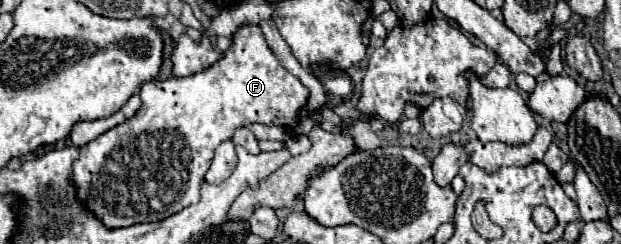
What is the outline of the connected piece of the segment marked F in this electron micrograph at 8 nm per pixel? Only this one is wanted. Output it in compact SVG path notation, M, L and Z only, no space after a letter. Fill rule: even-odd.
M243 24L237 28L237 32L233 34L231 38L231 46L227 52L223 52L223 56L209 68L205 68L203 72L197 72L193 76L185 76L185 78L167 78L167 80L151 80L151 82L145 82L141 86L141 108L139 112L129 118L127 122L111 128L109 132L101 134L99 138L95 138L93 142L89 142L87 146L79 148L79 160L73 164L73 182L77 182L77 194L81 194L81 200L89 206L89 210L97 210L97 214L101 214L101 220L105 222L105 226L113 226L113 228L121 228L121 226L131 226L131 224L137 224L137 222L155 222L155 220L163 220L171 214L177 214L181 212L185 206L191 206L191 204L197 204L199 202L199 186L205 178L205 172L209 170L211 162L213 162L213 154L215 154L215 148L233 138L233 132L237 128L249 128L251 124L259 122L259 124L267 124L267 126L281 126L281 128L289 128L291 136L297 136L295 128L299 126L299 116L297 112L307 104L309 100L309 90L299 82L299 78L295 78L293 74L289 74L281 62L277 60L277 56L271 52L271 48L267 46L265 42L265 36L261 34L261 28L255 26L255 24Z

